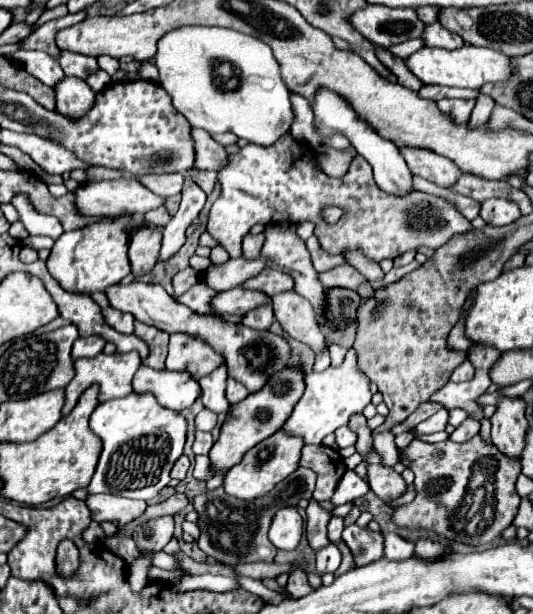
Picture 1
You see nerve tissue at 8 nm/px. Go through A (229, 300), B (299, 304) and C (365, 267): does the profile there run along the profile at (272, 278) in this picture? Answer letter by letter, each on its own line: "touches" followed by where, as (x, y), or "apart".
A: touches (256, 290)
B: touches (282, 291)
C: apart

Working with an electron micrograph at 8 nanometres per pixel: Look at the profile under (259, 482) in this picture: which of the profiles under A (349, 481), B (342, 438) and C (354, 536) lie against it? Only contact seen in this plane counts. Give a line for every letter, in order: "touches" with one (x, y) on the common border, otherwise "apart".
A: apart
B: apart
C: apart

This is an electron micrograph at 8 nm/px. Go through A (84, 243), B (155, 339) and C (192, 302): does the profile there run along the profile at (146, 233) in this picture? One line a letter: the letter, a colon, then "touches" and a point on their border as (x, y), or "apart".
A: touches (128, 249)
B: apart
C: apart

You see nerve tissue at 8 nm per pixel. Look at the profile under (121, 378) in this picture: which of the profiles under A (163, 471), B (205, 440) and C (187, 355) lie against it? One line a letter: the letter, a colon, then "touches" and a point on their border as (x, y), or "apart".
A: touches (115, 398)
B: apart
C: apart

